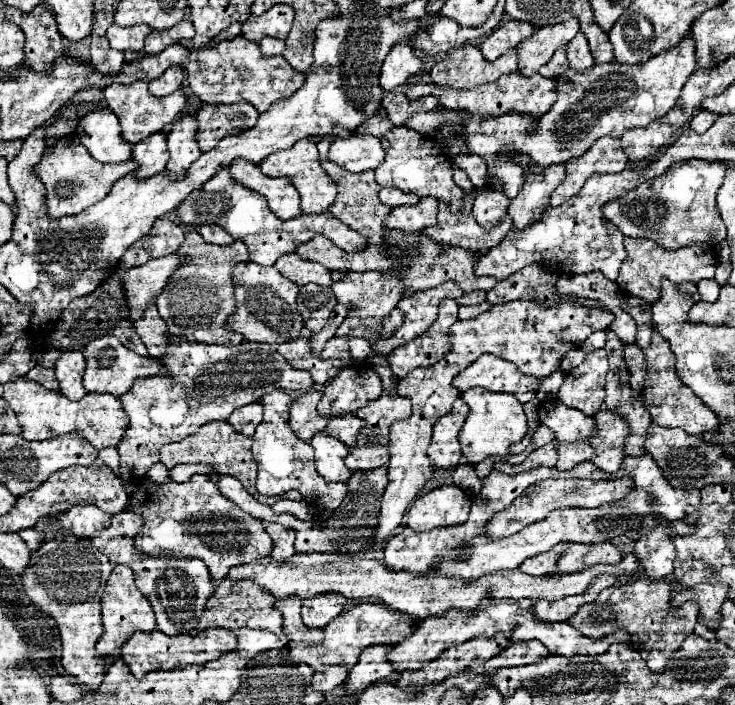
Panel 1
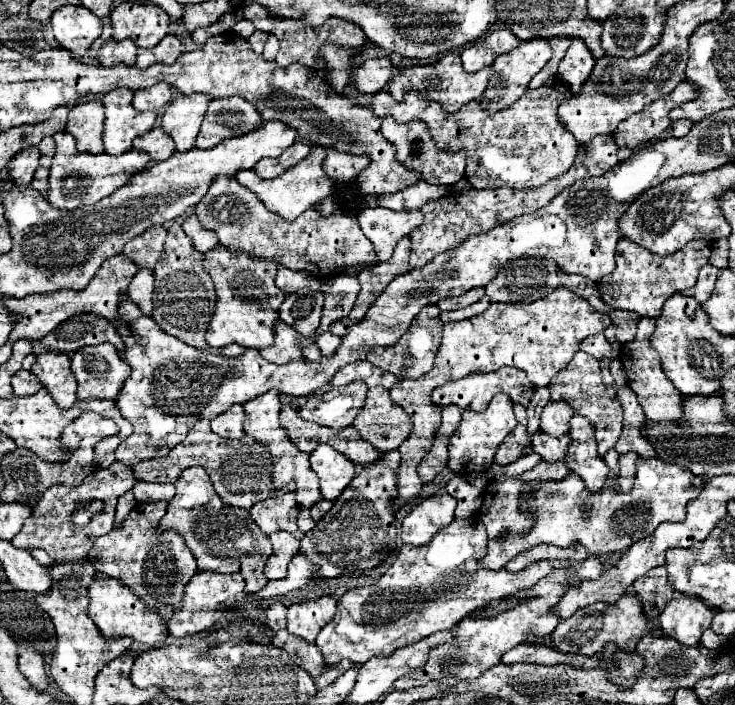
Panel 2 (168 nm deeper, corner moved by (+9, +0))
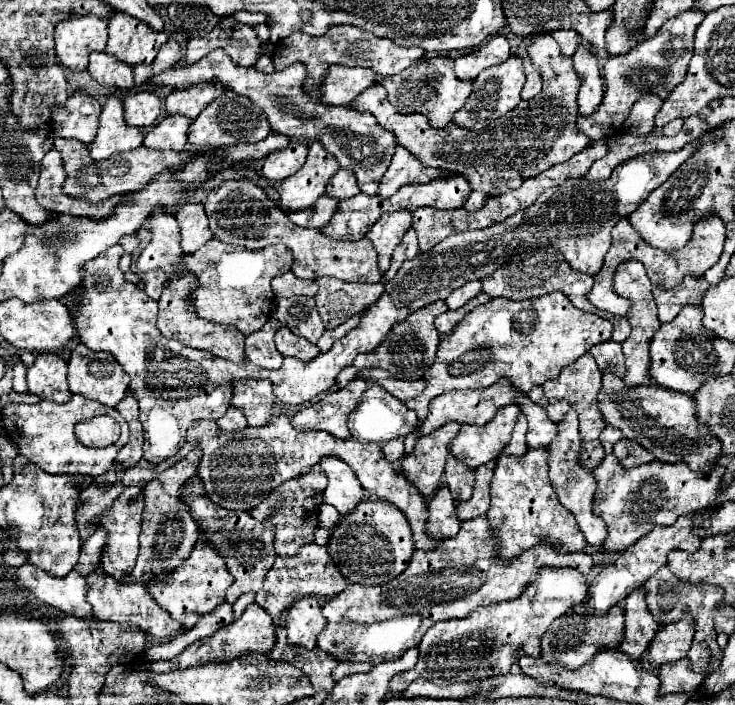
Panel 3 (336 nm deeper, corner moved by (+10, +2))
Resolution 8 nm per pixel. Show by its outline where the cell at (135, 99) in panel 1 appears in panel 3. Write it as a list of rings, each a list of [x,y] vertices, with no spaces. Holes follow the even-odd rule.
[[[108,97],[102,115],[100,115],[100,127],[96,139],[88,145],[90,157],[94,161],[108,159],[114,153],[130,151],[140,147],[144,141],[142,129],[130,127],[124,123],[124,107],[118,97]]]

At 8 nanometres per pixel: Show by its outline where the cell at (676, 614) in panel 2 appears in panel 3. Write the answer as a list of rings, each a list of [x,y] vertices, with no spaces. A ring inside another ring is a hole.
[[[688,617],[684,621],[678,621],[678,625],[666,625],[662,631],[656,633],[656,637],[650,643],[650,667],[660,669],[666,663],[680,661],[688,655],[692,647],[692,623]]]

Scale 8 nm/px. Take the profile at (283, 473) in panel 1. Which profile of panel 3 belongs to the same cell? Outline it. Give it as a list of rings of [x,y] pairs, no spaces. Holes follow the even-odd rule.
[[[238,379],[232,381],[234,395],[230,405],[244,409],[248,425],[266,425],[272,417],[272,405],[276,401],[272,381],[268,379]]]

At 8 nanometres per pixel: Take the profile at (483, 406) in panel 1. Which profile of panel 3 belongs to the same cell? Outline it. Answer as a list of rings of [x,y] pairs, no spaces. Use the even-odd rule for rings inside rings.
[[[506,405],[484,427],[462,425],[458,437],[452,441],[450,453],[460,461],[464,459],[464,463],[472,469],[498,459],[498,455],[502,455],[502,451],[510,443],[510,435],[518,415],[520,409],[516,405]]]

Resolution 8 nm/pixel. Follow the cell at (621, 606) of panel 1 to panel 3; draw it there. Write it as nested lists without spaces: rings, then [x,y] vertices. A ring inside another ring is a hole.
[[[616,605],[612,607],[604,617],[584,617],[576,613],[566,613],[564,617],[556,619],[544,633],[540,641],[542,659],[546,663],[558,663],[564,669],[578,669],[582,667],[590,657],[594,657],[602,649],[616,649],[622,641],[624,633],[624,613]]]

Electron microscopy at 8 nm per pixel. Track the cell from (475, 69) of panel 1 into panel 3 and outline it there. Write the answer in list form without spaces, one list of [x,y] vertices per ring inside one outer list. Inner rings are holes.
[[[432,55],[424,61],[416,61],[416,65],[410,65],[404,69],[404,73],[392,77],[376,75],[376,83],[386,87],[388,101],[398,113],[422,113],[434,129],[444,129],[452,121],[452,113],[456,113],[456,109],[460,109],[472,93],[472,81],[456,79],[454,61],[444,55]]]

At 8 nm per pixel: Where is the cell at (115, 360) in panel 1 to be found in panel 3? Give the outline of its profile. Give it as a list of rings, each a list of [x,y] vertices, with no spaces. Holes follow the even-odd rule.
[[[78,343],[78,347],[72,351],[72,357],[68,361],[68,385],[70,385],[70,391],[76,395],[84,395],[92,401],[114,407],[126,397],[130,377],[126,377],[126,373],[120,369],[120,363],[110,353],[92,351],[82,343]]]

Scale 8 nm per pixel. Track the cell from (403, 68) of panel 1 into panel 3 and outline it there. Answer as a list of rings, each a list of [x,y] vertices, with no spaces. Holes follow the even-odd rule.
[[[332,65],[320,85],[324,105],[350,105],[368,85],[374,85],[374,73],[364,67]]]

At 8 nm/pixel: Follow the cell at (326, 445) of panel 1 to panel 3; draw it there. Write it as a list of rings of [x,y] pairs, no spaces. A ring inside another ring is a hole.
[[[324,457],[320,467],[328,477],[328,487],[322,495],[324,503],[334,505],[342,517],[352,513],[364,501],[364,489],[360,489],[352,469],[344,461],[336,461],[336,457]]]

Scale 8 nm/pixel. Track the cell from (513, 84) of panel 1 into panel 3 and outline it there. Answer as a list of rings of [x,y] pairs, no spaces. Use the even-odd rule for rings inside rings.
[[[538,35],[526,49],[530,61],[538,69],[542,77],[542,91],[532,101],[522,101],[512,111],[508,111],[502,119],[480,133],[468,133],[456,125],[448,125],[444,129],[432,129],[426,117],[400,115],[386,99],[386,89],[382,85],[370,85],[364,93],[360,93],[350,107],[356,111],[366,111],[376,117],[376,121],[392,131],[398,139],[398,145],[408,149],[416,159],[420,159],[426,167],[448,169],[456,173],[464,173],[468,181],[472,181],[472,189],[486,193],[488,197],[500,195],[508,189],[518,189],[528,177],[536,177],[546,171],[548,163],[532,163],[526,169],[510,169],[494,171],[494,157],[560,157],[560,163],[568,161],[572,155],[580,153],[590,139],[576,129],[578,121],[578,87],[580,77],[572,67],[572,57],[564,57],[558,49],[558,43],[550,35]]]

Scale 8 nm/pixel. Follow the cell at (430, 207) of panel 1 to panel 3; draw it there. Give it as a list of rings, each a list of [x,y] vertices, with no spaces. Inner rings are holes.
[[[400,211],[400,213],[388,213],[388,215],[380,217],[380,221],[376,221],[376,225],[372,225],[372,229],[368,231],[366,237],[376,247],[378,269],[380,269],[382,277],[390,267],[392,251],[402,241],[402,237],[410,229],[410,225],[412,225],[412,213]]]

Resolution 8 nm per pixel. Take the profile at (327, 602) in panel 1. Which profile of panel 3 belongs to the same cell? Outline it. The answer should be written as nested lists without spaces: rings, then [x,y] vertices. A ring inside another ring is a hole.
[[[316,597],[298,599],[286,613],[286,629],[288,629],[290,645],[314,649],[316,637],[324,627],[326,627],[326,619],[322,615]]]

